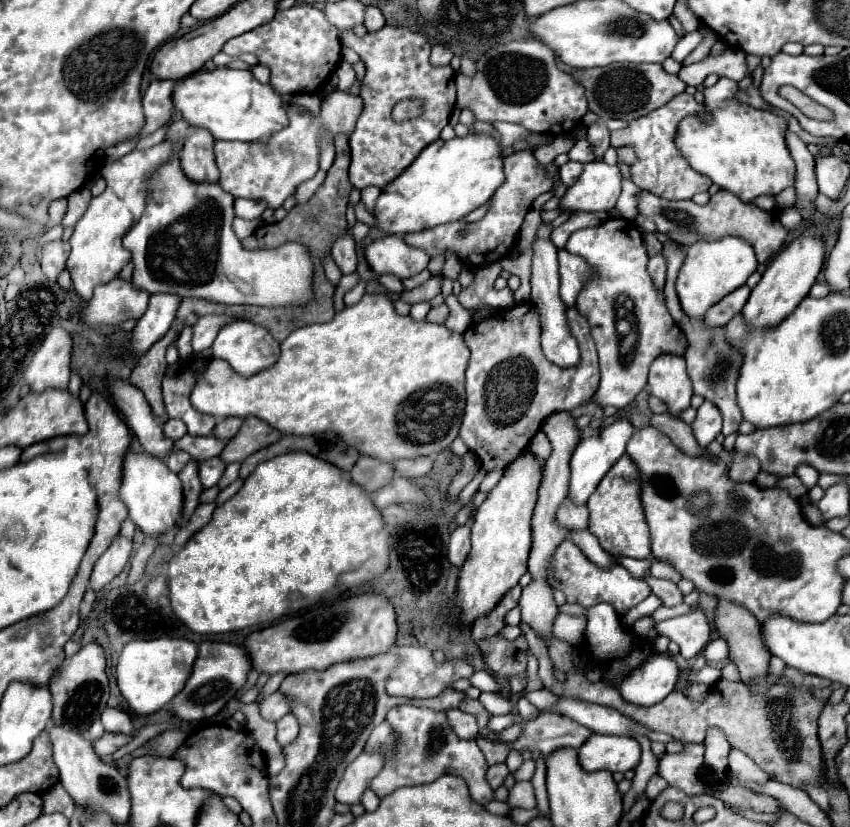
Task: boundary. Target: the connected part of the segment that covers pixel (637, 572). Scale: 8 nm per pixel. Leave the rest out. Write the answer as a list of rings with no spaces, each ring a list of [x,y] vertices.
[[[615,556],[615,560],[637,578],[643,578],[645,572],[649,572],[649,568],[651,568],[649,560],[635,560],[635,558],[627,558],[627,556]]]

